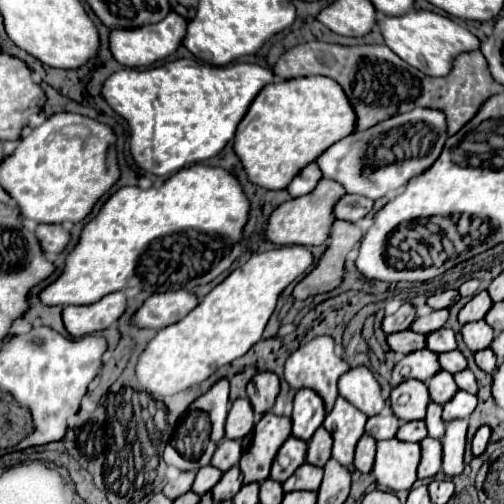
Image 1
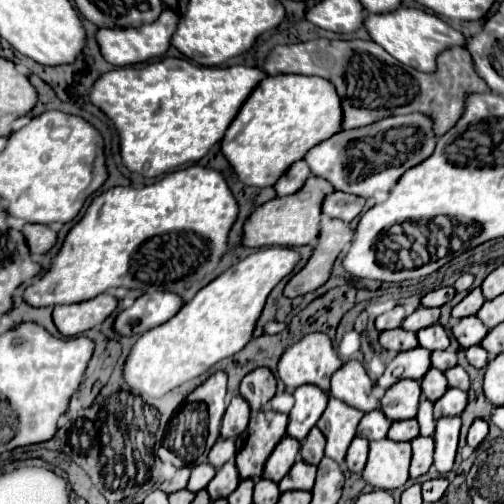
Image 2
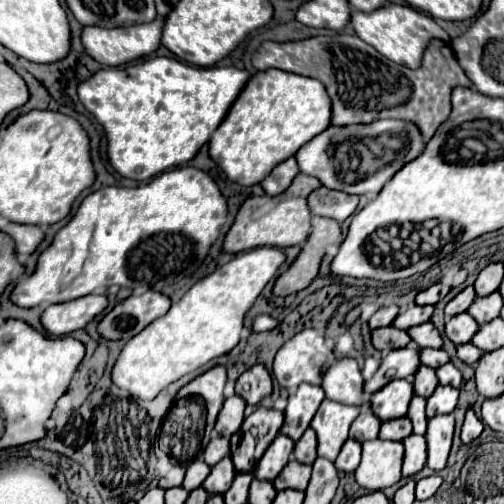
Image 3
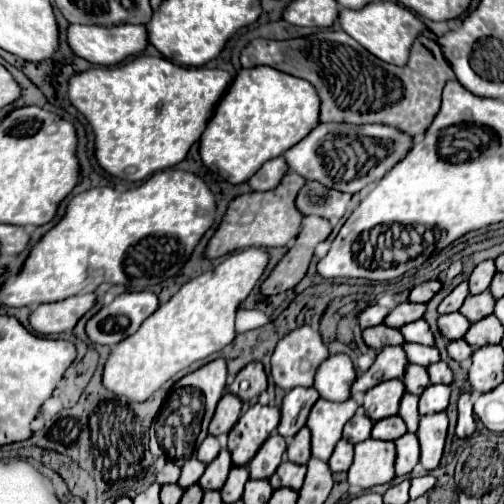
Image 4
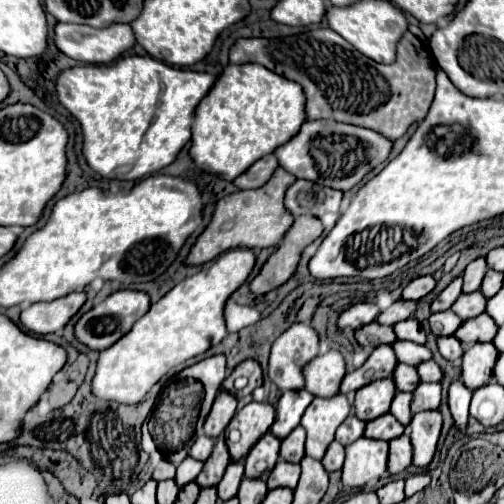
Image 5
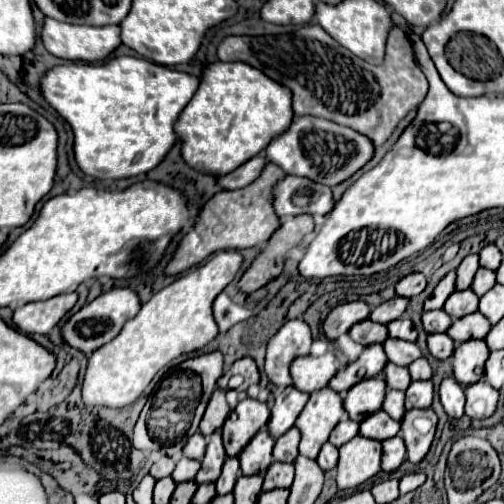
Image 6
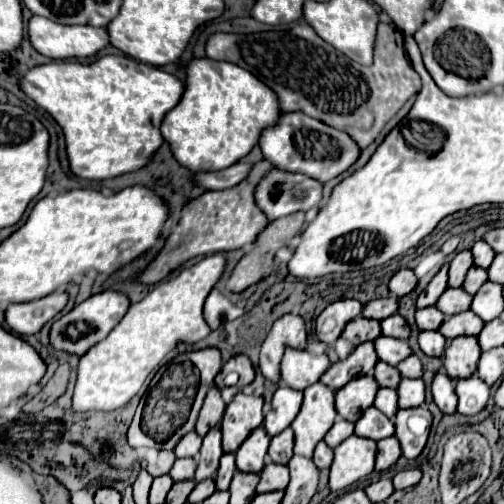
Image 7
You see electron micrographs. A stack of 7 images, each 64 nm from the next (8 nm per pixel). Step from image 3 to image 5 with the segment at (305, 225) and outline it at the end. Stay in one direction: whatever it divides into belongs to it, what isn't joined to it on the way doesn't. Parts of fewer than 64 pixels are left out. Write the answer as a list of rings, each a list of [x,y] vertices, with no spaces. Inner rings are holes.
[[[278,166],[264,186],[254,188],[254,190],[240,190],[240,192],[228,194],[226,198],[220,198],[214,206],[214,214],[212,214],[210,224],[196,238],[184,264],[186,266],[204,264],[204,262],[210,262],[218,254],[232,250],[232,248],[270,248],[270,246],[276,246],[282,240],[284,232],[292,224],[292,216],[284,210],[282,198],[284,198],[284,190],[294,180],[296,178],[292,174],[288,174],[284,168]]]

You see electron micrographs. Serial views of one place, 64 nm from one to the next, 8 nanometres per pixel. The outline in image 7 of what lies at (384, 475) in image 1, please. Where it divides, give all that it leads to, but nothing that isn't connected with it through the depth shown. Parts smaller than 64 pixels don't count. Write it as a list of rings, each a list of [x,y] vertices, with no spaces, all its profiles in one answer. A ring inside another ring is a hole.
[[[352,436],[334,448],[334,460],[330,466],[328,488],[342,490],[356,480],[368,476],[374,470],[376,442],[360,436]]]

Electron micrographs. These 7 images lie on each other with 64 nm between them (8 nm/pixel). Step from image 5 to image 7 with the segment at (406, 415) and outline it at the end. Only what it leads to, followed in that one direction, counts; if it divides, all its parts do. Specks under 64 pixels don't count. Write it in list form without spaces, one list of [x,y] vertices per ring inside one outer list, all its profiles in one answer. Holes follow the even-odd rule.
[[[379,388],[376,392],[376,400],[374,400],[374,406],[384,412],[388,418],[394,418],[396,410],[398,410],[398,404],[396,404],[396,390],[391,388]]]

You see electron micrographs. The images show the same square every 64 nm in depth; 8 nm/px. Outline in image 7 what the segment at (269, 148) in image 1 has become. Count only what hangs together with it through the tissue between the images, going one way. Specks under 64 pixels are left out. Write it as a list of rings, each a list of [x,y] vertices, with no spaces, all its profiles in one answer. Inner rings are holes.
[[[192,58],[184,74],[184,96],[164,118],[160,132],[174,158],[192,172],[212,172],[232,166],[258,144],[262,128],[278,120],[276,94],[236,64]]]

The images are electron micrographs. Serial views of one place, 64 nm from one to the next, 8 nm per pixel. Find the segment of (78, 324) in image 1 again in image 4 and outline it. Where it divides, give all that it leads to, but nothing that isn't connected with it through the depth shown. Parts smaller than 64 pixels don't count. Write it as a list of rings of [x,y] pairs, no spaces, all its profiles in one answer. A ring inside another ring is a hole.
[[[76,294],[60,302],[42,304],[30,310],[30,326],[38,334],[60,334],[64,330],[72,330],[78,318],[88,312],[96,302],[94,294]]]

